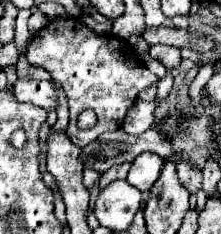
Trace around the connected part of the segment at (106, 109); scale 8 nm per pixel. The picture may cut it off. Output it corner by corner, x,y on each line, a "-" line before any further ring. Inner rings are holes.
73,18
49,22
37,36
33,36
25,58
33,66
45,68
51,74
53,82
63,88
71,114
67,136
79,148
87,146
107,130
121,128
123,118
127,110
135,104
139,90
145,90
153,82
157,82
157,76
149,72
143,62
139,62
129,42
115,36
99,36
83,22
-
87,108
99,114
99,122
93,128
81,130
77,128
77,118

